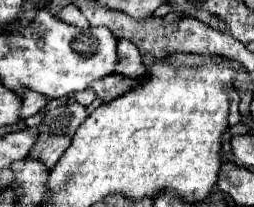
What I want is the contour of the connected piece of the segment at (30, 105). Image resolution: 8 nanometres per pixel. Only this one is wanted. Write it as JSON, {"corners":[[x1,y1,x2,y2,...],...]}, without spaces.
{"corners":[[24,91,20,117,26,119,26,117,30,117,30,115,36,115,36,113,40,113,48,103,50,103,50,99,44,99,44,95,36,95,34,91]]}

